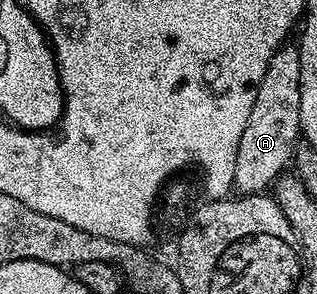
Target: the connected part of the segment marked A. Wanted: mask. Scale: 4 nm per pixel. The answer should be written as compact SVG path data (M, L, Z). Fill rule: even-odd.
M286 43L275 51L271 63L257 88L255 103L251 107L251 119L243 127L243 139L239 139L239 155L235 155L236 192L241 195L261 195L277 178L290 168L294 160L299 138L299 95L301 94L301 50L296 44Z

